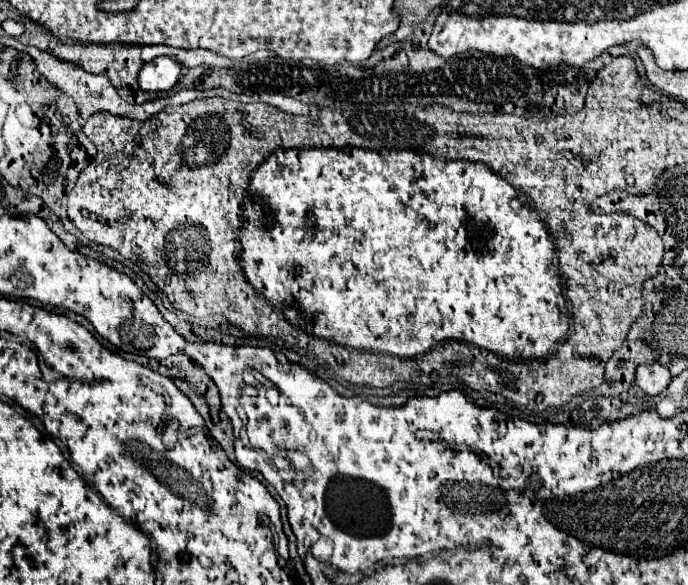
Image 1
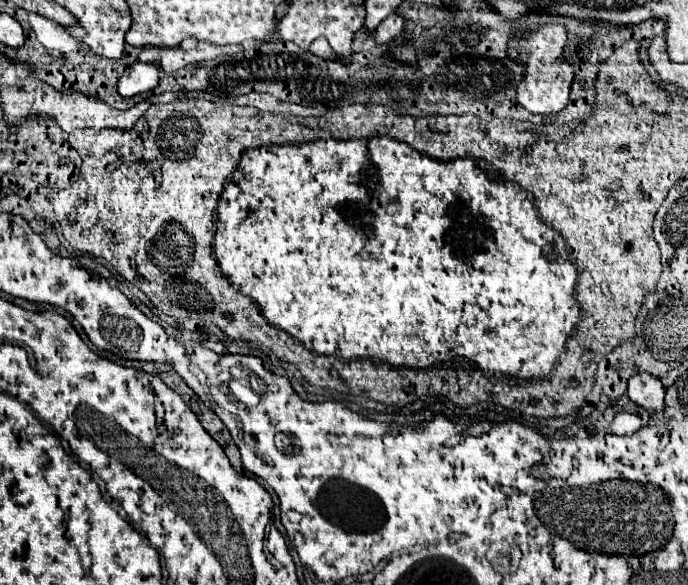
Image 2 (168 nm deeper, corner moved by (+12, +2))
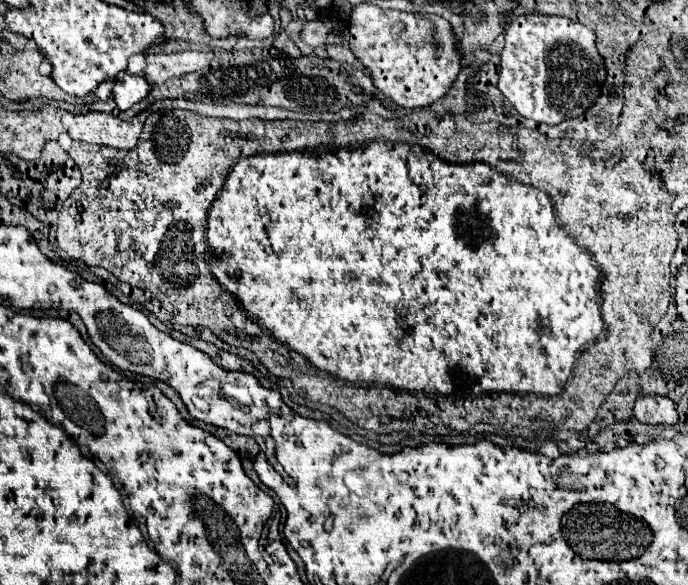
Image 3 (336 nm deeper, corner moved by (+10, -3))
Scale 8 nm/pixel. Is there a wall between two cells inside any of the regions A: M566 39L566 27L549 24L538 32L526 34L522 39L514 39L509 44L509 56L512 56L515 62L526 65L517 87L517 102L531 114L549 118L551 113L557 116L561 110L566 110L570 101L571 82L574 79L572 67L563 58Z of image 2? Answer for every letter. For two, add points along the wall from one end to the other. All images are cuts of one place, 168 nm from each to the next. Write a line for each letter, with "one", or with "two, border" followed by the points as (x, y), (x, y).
A: one

